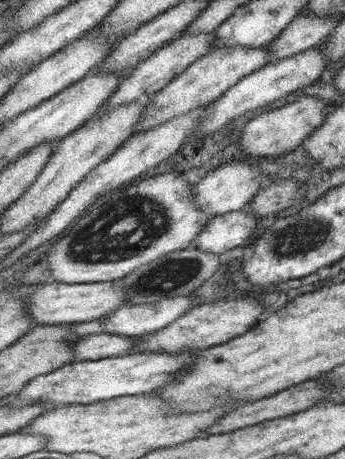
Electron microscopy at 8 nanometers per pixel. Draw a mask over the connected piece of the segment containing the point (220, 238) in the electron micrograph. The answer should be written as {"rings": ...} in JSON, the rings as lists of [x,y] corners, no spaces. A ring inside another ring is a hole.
{"rings":[[[248,208],[240,209],[231,213],[224,213],[209,219],[209,223],[204,226],[202,233],[198,234],[192,246],[198,247],[201,251],[209,253],[226,253],[232,248],[244,247],[257,233],[256,223],[260,218],[255,218]]]}

